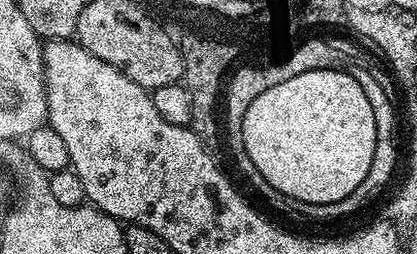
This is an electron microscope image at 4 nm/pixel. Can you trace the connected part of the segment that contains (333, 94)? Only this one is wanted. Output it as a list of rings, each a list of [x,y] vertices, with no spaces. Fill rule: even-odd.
[[[331,68],[310,70],[278,86],[270,86],[239,117],[238,140],[245,148],[249,161],[254,162],[266,182],[284,198],[294,199],[300,204],[338,202],[346,194],[354,194],[362,178],[370,174],[370,162],[374,162],[376,127],[374,110],[370,110],[370,98],[362,90],[351,71]]]

